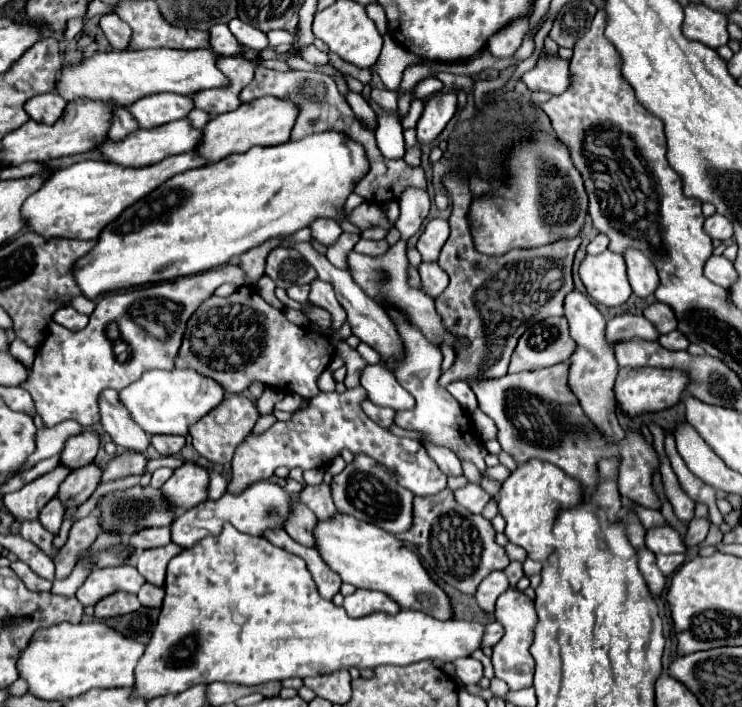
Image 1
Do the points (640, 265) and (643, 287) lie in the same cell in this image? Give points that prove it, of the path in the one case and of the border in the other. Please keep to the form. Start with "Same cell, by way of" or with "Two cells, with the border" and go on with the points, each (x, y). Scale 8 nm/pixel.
Same cell, by way of (636, 277)

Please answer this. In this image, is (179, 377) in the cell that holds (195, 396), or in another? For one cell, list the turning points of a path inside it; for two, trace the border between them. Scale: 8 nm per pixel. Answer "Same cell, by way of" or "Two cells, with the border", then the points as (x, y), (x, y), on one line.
Same cell, by way of (185, 388)

